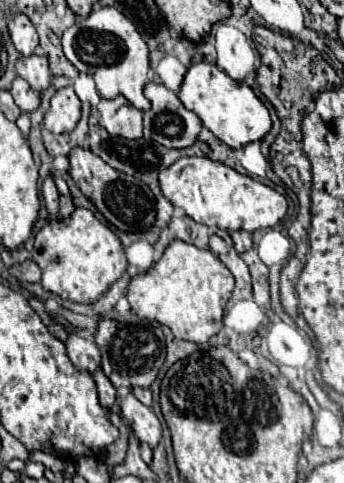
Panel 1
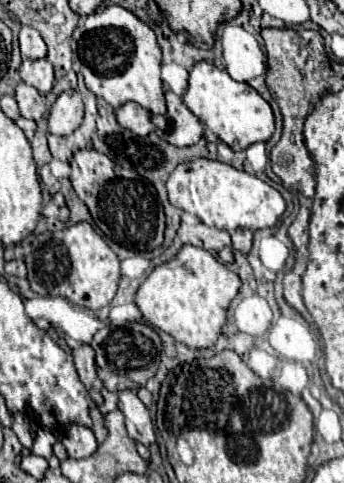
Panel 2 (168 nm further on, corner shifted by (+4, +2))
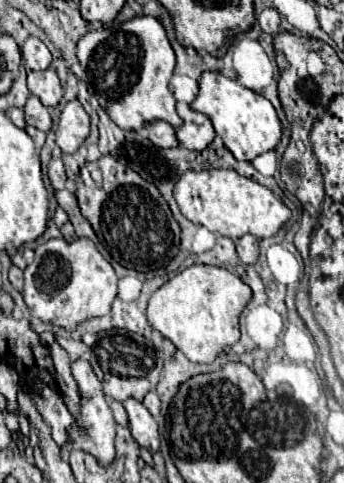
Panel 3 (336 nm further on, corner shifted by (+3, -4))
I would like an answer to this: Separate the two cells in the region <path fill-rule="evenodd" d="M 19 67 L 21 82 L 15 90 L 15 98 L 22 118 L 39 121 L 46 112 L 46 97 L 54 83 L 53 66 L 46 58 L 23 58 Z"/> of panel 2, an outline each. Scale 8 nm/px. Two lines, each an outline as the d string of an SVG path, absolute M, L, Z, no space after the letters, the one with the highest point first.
M23 58L19 67L21 82L35 87L41 95L47 97L54 83L53 66L46 58L30 60Z
M20 82L16 87L14 96L22 118L32 119L37 122L48 112L46 97L31 85Z

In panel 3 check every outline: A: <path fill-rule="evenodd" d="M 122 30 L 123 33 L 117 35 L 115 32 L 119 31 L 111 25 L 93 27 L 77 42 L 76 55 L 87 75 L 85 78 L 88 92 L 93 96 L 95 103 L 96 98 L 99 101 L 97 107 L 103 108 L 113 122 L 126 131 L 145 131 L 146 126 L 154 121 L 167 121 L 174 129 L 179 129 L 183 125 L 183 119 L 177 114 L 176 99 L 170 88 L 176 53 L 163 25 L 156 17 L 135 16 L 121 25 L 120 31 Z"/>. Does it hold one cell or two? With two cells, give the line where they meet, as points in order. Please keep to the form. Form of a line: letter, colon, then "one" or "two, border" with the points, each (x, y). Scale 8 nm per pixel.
A: one

